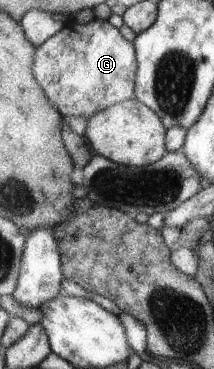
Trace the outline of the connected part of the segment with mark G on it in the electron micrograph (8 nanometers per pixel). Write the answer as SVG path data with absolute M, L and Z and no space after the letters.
M94 18L86 24L69 21L64 28L36 47L34 74L64 120L75 116L89 119L114 104L134 99L139 68L134 43L122 38L118 28Z

